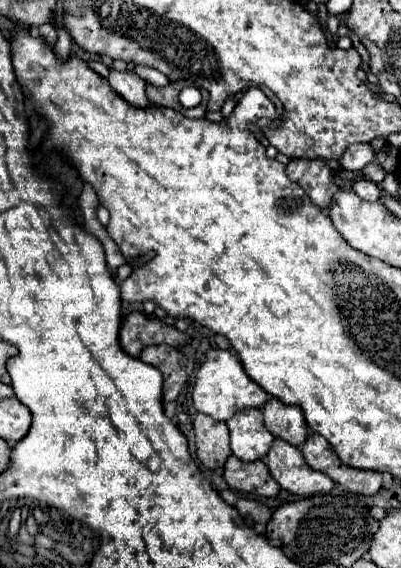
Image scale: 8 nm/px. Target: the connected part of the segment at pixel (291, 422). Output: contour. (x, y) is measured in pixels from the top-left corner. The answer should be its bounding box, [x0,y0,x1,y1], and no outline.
[262,399,308,447]

